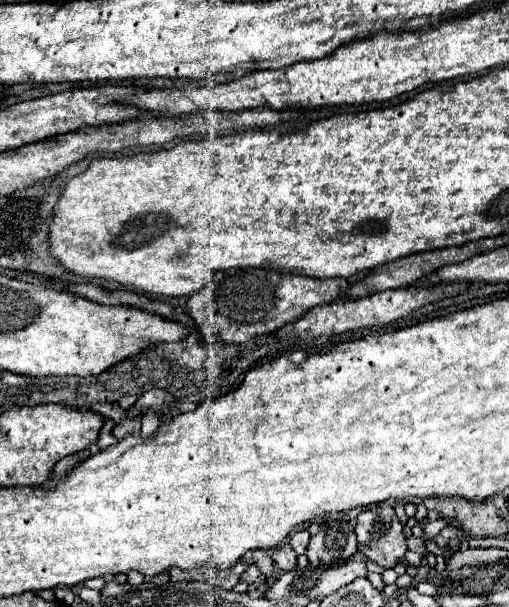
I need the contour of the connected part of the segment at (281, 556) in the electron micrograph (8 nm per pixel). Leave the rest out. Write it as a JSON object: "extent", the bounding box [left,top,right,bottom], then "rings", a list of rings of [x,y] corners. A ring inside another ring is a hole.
{"extent":[273,545,297,571],"rings":[[[289,545],[277,549],[277,551],[273,553],[273,561],[275,561],[283,571],[293,571],[293,569],[297,569],[297,553],[295,553]]]}

